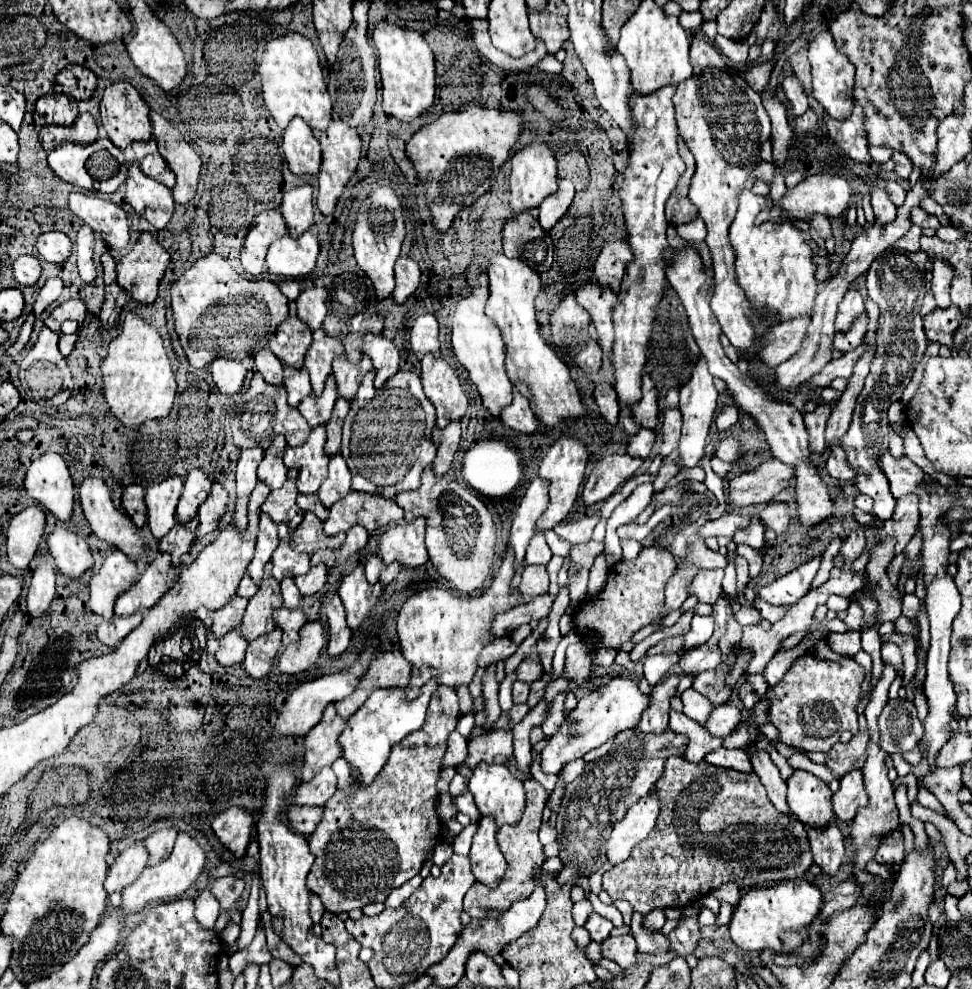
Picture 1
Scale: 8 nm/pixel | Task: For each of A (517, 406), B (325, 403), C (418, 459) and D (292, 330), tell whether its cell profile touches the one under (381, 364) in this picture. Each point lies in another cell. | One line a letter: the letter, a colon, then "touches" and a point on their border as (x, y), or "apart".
A: apart
B: apart
C: touches (384, 382)
D: apart

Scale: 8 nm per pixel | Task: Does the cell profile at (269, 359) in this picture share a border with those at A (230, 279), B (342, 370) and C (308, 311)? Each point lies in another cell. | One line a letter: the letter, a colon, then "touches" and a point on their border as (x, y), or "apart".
A: touches (260, 350)
B: apart
C: apart

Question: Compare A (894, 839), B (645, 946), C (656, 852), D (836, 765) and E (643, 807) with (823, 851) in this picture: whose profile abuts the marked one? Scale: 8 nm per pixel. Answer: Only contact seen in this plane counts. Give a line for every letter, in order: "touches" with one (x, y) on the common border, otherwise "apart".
A: apart
B: apart
C: touches (808, 845)
D: apart
E: apart

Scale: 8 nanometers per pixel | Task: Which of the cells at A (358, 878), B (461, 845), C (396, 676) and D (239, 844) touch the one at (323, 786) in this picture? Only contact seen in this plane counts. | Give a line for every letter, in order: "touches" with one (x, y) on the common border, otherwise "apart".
A: touches (329, 797)
B: apart
C: apart
D: apart

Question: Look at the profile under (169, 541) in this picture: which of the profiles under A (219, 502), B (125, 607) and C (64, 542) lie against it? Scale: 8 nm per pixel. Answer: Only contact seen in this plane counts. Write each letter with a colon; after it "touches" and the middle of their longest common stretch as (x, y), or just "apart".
A: touches (196, 527)
B: touches (169, 556)
C: apart

